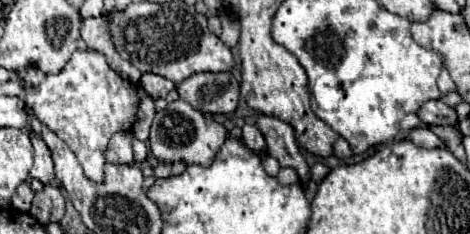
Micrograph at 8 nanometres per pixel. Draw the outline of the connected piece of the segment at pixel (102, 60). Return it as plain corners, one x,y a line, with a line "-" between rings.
86,48
76,50
68,64
56,74
62,80
60,94
62,106
58,106
58,120
50,116
46,126
50,126
60,140
78,156
78,162
84,168
86,178
100,184
104,182
104,164
106,164
106,146
116,132
132,130
138,110
138,94
130,80
122,78
110,68
106,56
98,50

